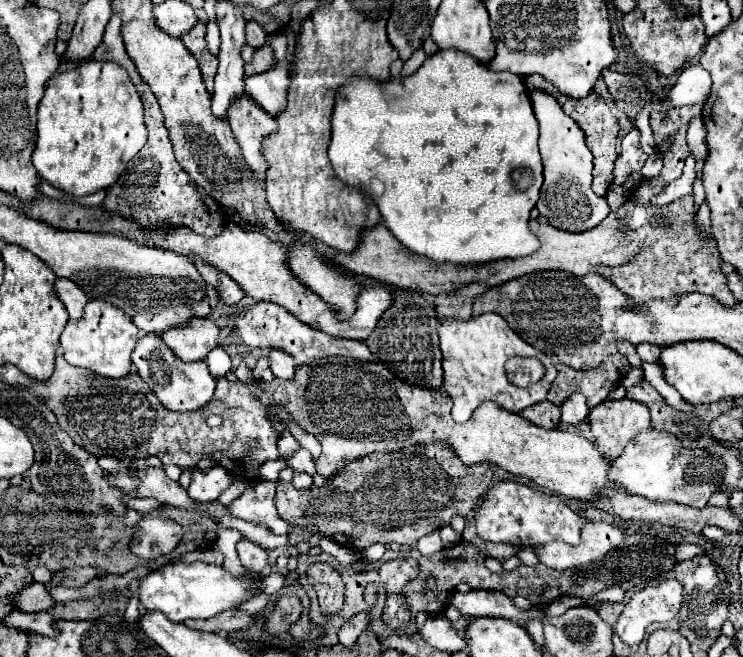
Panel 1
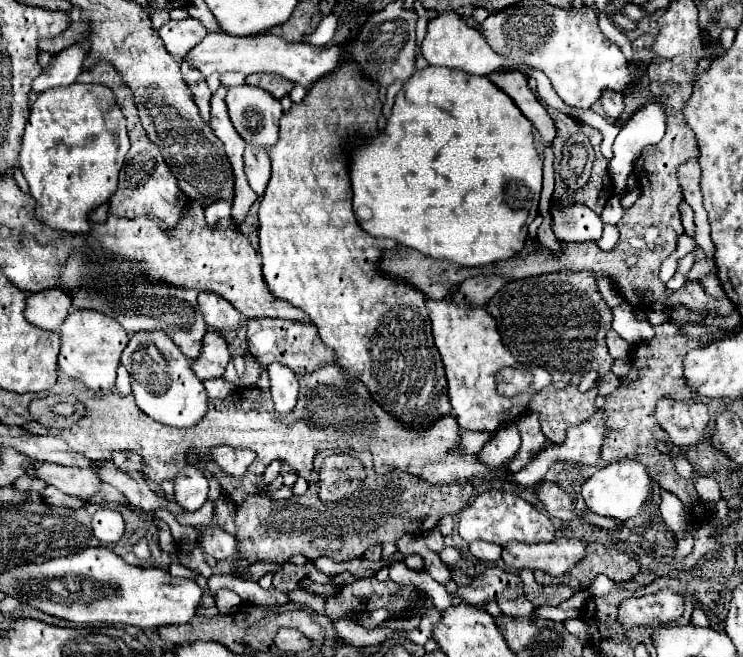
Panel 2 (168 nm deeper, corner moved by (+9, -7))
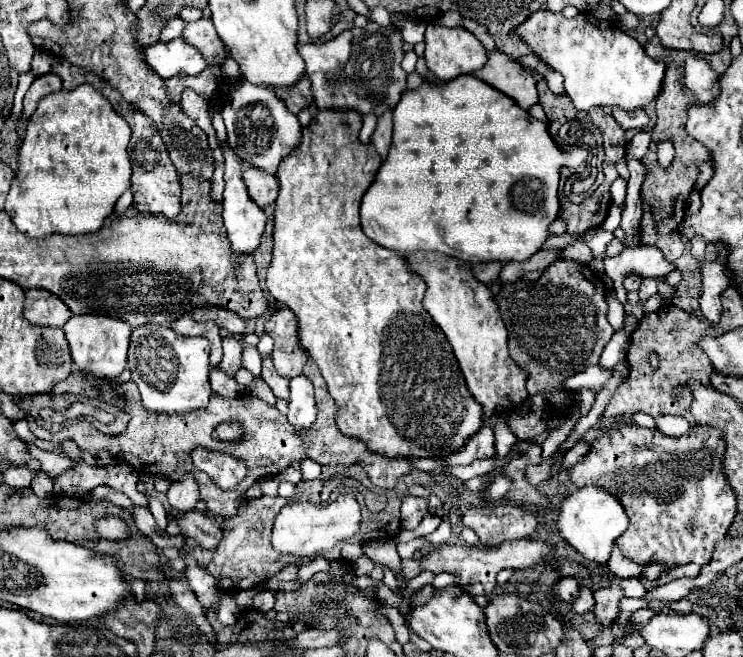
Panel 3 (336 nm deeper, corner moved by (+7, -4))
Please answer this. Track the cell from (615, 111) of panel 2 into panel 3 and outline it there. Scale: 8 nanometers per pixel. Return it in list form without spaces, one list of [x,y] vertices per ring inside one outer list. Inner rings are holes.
[[[613,107],[613,117],[615,121],[623,127],[623,129],[641,129],[649,123],[649,117],[643,109],[635,109],[635,111],[625,111],[621,107]]]

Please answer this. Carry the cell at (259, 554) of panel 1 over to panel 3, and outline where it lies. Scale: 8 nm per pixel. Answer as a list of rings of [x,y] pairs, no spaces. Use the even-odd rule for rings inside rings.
[[[207,511],[185,513],[181,521],[181,531],[185,537],[191,537],[201,549],[209,551],[213,551],[223,537],[223,529],[215,521],[215,517],[209,515]]]

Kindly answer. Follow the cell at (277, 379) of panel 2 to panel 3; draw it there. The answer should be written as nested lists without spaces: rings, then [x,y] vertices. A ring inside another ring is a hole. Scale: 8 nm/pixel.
[[[293,377],[289,385],[289,413],[287,419],[291,425],[297,427],[311,427],[317,415],[315,399],[313,399],[313,383],[305,377]]]

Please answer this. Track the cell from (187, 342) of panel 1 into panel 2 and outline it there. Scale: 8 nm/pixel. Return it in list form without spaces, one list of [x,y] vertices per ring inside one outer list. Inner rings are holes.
[[[207,332],[203,338],[203,352],[201,356],[193,362],[193,370],[199,380],[209,380],[209,378],[221,378],[225,374],[225,366],[229,364],[231,354],[227,350],[227,342],[221,334]]]

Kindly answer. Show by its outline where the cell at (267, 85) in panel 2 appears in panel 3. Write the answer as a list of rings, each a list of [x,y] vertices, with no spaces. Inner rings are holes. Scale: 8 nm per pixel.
[[[301,77],[295,85],[291,87],[279,87],[279,89],[273,89],[277,97],[281,97],[281,101],[287,105],[287,109],[291,113],[299,113],[303,107],[311,105],[313,103],[313,95],[311,95],[311,83],[307,77]]]

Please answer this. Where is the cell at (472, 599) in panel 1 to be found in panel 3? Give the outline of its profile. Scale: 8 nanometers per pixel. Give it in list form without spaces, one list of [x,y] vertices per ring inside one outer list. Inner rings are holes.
[[[389,539],[389,541],[371,541],[371,543],[365,543],[363,545],[363,551],[369,559],[377,561],[377,563],[383,563],[387,565],[393,573],[397,573],[399,581],[403,583],[403,575],[401,575],[401,557],[395,549],[395,541]]]

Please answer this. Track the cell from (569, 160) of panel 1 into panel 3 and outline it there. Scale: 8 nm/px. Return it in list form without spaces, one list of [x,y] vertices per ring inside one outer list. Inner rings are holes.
[[[491,51],[487,65],[475,71],[475,77],[483,79],[491,87],[499,89],[501,93],[517,101],[517,105],[525,111],[539,103],[533,73],[501,51]]]

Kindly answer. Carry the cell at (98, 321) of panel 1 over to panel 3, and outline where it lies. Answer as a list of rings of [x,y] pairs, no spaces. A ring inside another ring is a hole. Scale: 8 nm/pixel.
[[[73,315],[63,325],[65,337],[69,341],[73,369],[91,373],[95,377],[113,379],[119,377],[127,365],[127,349],[129,349],[129,335],[131,327],[115,317],[97,317],[97,315]]]

